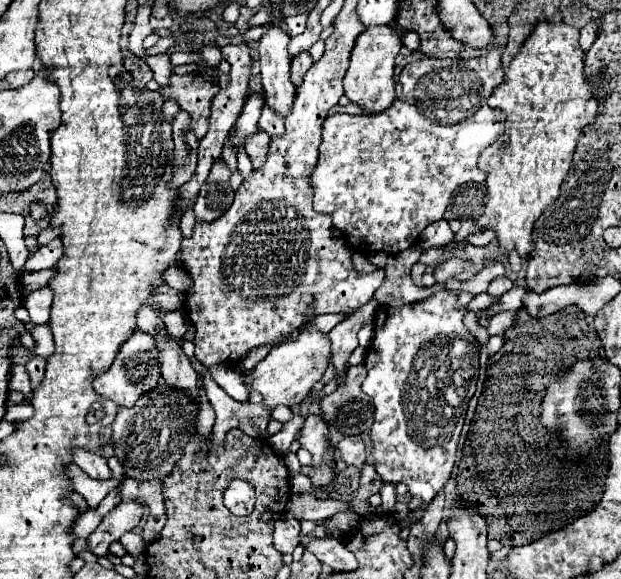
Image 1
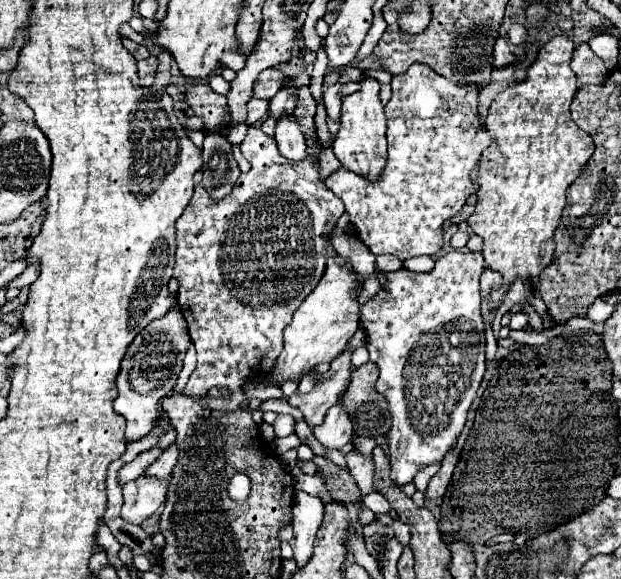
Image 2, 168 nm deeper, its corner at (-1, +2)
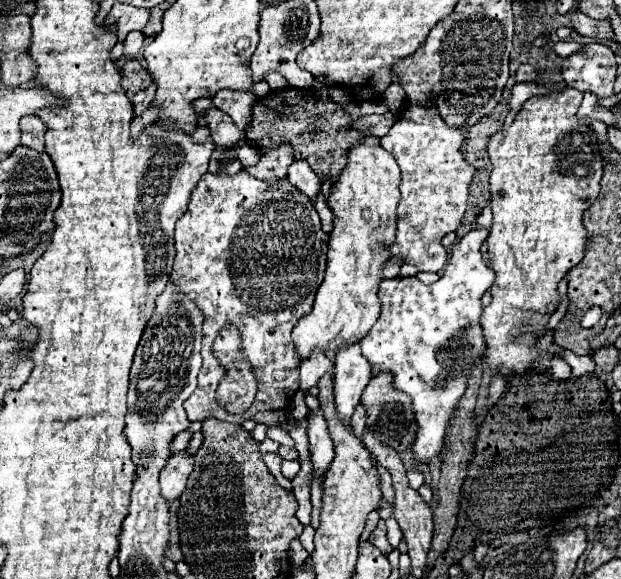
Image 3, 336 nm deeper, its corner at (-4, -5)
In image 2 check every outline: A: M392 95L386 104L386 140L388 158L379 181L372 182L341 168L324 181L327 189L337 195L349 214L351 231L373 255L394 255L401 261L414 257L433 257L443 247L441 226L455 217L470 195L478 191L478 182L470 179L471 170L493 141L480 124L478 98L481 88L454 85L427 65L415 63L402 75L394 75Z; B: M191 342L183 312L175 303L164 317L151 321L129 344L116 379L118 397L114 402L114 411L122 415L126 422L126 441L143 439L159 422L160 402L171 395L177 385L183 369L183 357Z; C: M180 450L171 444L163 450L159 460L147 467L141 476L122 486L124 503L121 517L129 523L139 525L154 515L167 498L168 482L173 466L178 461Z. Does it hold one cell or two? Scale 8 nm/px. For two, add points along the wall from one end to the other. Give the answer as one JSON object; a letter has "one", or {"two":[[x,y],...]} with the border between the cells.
{"A":"one","B":"one","C":{"two":[[144,473],[150,473],[168,480]]}}

